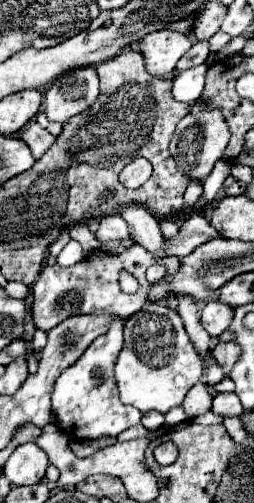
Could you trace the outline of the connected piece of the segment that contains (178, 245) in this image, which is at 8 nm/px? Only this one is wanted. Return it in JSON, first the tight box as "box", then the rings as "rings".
{"box":[165,215,219,259],"rings":[[[193,215],[181,223],[181,233],[177,237],[165,239],[165,253],[173,253],[175,257],[183,259],[195,247],[219,237],[219,233],[209,225],[205,215]]]}

